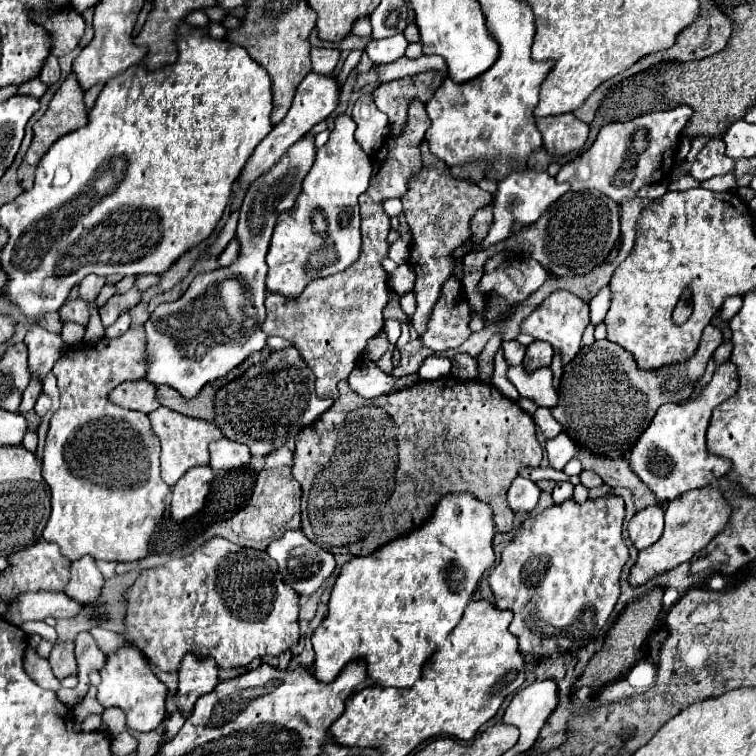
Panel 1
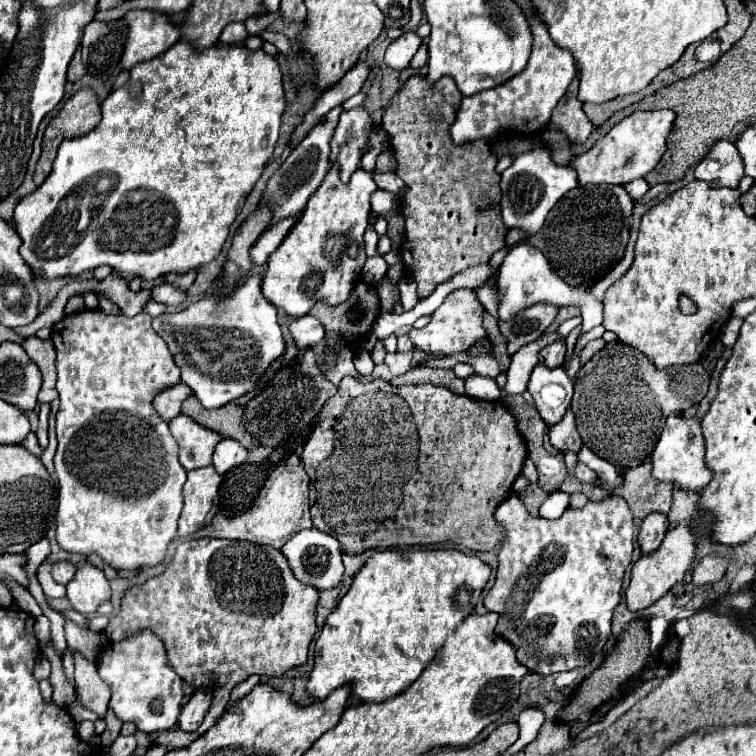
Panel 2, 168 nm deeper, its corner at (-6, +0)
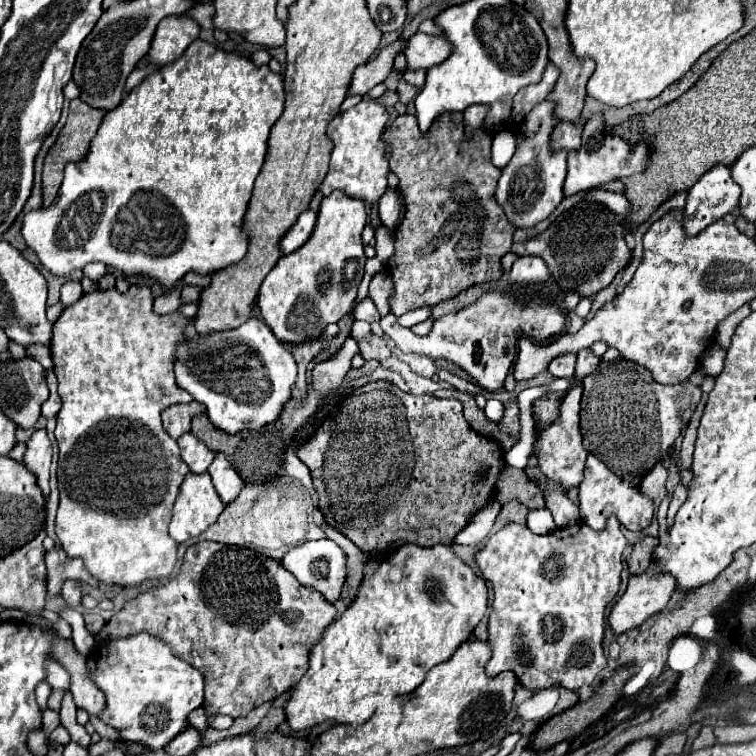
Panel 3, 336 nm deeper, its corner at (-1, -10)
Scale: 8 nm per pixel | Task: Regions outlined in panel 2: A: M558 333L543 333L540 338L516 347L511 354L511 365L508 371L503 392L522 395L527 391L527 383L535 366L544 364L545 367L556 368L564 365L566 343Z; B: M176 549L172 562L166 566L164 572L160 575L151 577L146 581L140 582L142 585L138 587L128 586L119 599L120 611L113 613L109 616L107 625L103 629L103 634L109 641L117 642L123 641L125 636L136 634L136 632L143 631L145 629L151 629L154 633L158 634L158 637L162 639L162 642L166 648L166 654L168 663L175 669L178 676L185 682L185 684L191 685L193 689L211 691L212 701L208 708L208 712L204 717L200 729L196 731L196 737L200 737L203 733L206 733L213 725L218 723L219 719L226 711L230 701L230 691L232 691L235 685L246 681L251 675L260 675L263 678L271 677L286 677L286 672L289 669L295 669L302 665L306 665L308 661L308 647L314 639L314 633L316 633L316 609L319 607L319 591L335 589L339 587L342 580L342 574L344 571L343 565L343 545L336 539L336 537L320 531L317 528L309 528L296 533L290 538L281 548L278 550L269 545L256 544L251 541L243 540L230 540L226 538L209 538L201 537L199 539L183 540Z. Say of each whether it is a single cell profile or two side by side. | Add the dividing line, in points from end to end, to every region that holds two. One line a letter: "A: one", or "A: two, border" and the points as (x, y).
A: two, border (560, 340), (554, 340), (538, 354), (540, 362)
B: two, border (281, 550), (293, 574), (305, 584), (311, 584), (319, 590)

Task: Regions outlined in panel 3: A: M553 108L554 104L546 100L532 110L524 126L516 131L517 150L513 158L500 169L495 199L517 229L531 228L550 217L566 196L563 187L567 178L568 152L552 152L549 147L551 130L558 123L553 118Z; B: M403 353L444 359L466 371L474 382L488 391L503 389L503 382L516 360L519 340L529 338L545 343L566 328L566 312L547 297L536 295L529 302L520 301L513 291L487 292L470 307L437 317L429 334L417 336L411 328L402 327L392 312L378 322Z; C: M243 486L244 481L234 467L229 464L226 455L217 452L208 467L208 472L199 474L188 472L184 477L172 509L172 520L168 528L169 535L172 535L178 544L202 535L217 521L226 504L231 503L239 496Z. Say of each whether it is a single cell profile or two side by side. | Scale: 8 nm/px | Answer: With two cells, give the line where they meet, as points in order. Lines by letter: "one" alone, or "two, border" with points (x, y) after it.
A: one
B: one
C: two, border (208, 472), (207, 474), (211, 478), (214, 490), (225, 504)

